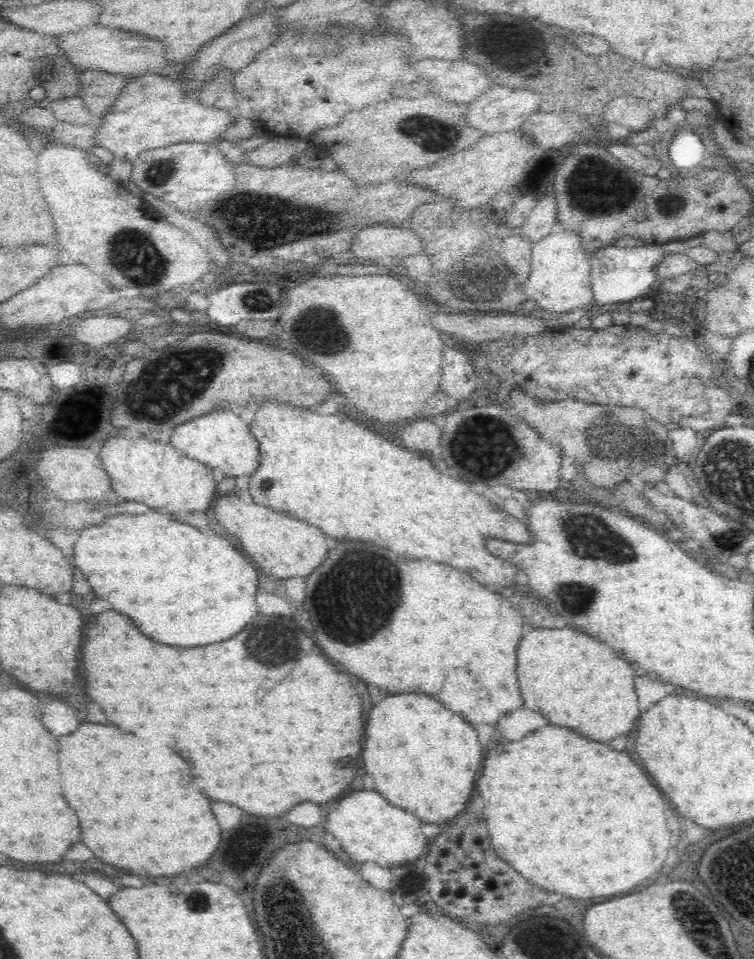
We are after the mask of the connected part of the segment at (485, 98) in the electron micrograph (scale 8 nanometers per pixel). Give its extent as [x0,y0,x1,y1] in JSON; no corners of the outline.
[466,86,538,134]

